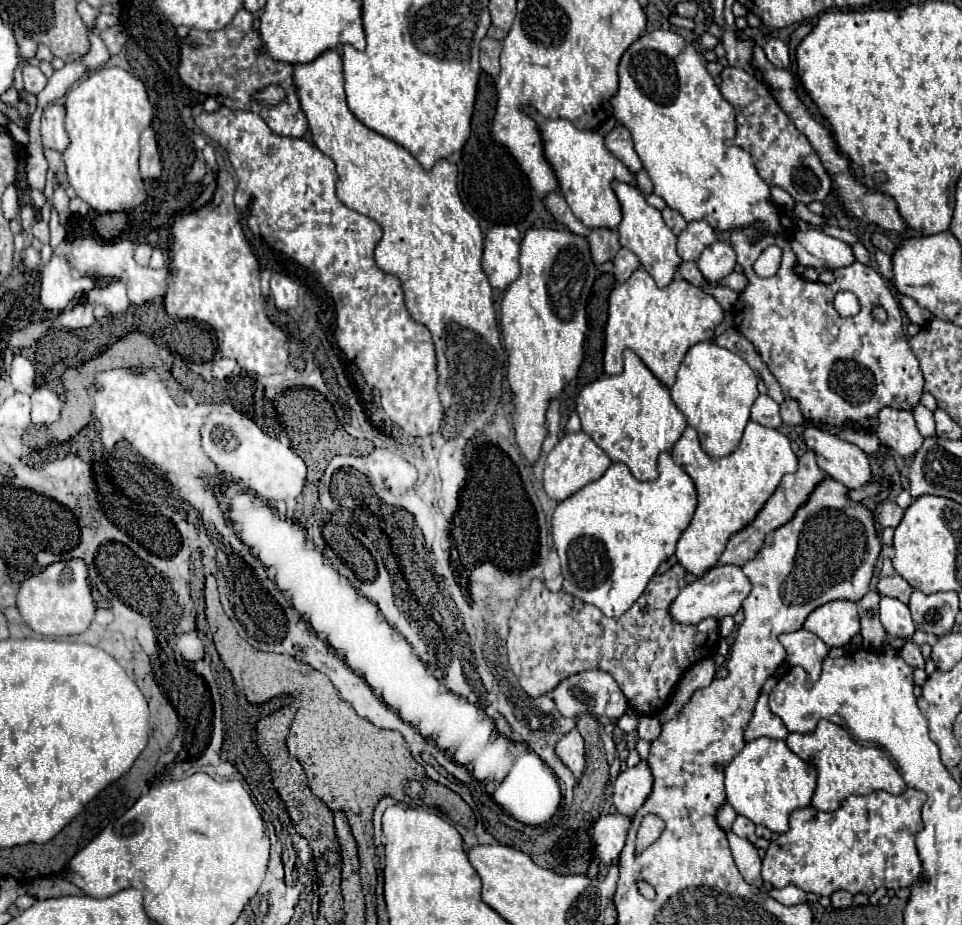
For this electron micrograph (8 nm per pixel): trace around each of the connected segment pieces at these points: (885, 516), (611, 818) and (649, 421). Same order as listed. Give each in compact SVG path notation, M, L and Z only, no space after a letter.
M880 501L876 503L874 509L874 519L880 527L898 527L898 523L902 521L904 509L900 509L896 505L896 501Z
M622 813L602 815L592 827L592 845L598 859L606 865L612 865L620 859L620 853L626 845L626 833L630 819Z
M632 349L624 351L624 371L620 375L596 379L582 387L576 399L576 411L582 421L582 431L588 433L612 461L628 465L640 481L654 481L658 477L658 455L670 451L686 429L686 419L674 405L670 389L654 377Z

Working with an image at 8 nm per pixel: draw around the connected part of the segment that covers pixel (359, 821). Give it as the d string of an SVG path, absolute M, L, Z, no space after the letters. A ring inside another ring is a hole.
M212 575L206 577L206 589L204 589L204 595L206 595L206 619L210 623L210 631L214 635L214 643L216 643L216 649L222 658L222 662L226 668L231 672L235 685L243 685L243 692L246 693L246 699L250 703L260 703L260 701L270 701L274 697L280 697L280 695L294 695L298 701L300 701L300 707L298 707L298 713L294 717L294 723L292 723L292 733L296 737L296 759L300 761L300 765L304 767L306 771L306 777L308 777L308 785L312 789L312 793L316 797L320 797L332 811L344 811L348 821L350 821L350 827L352 827L352 833L354 833L354 839L356 839L358 847L358 857L360 860L360 879L362 879L362 885L368 885L368 887L374 887L377 883L377 866L375 862L375 845L373 840L373 811L376 807L376 803L384 797L384 795L394 795L394 799L406 803L406 805L412 805L412 807L436 807L438 811L442 811L450 821L466 827L466 829L472 829L476 825L476 819L474 819L474 813L468 805L468 815L466 815L466 801L454 793L452 789L432 781L426 771L414 761L414 757L410 755L410 749L408 749L408 743L404 741L404 737L396 731L386 731L386 729L378 729L374 727L370 721L362 719L356 715L354 707L348 705L346 701L342 701L336 691L334 691L334 685L330 683L330 679L312 669L310 665L306 663L300 663L296 661L294 657L288 657L288 655L280 655L280 653L263 652L253 647L245 646L247 643L240 639L232 639L230 647L226 647L226 637L238 637L238 631L234 627L234 623L230 621L230 617L224 613L222 605L220 605L220 599L218 599L218 587L216 587L216 579Z

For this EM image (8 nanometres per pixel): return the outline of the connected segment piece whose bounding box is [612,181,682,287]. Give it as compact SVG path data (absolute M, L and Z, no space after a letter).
M612 181L612 189L622 207L622 221L618 225L620 245L630 249L632 253L636 253L642 267L654 277L656 285L660 285L660 287L668 285L668 281L672 281L676 277L676 267L682 261L676 253L676 235L666 227L660 211L656 207L648 205L644 195L634 185L622 183L622 181Z

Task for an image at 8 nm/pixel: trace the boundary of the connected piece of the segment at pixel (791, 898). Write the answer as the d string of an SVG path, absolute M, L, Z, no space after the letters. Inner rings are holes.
M786 885L782 889L770 889L768 891L776 901L780 901L782 905L798 905L798 903L806 903L806 893L796 887L796 885Z

